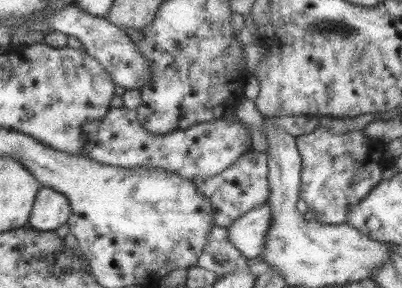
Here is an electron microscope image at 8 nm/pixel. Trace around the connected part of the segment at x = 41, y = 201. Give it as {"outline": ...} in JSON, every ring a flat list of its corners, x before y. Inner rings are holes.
{"outline":[[39,187,33,201,28,226,38,231,55,231,66,223,71,209,66,196,52,188]]}

